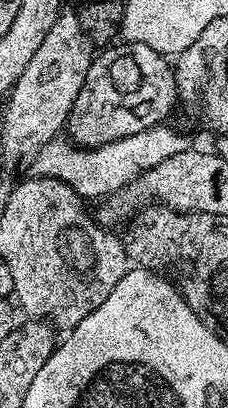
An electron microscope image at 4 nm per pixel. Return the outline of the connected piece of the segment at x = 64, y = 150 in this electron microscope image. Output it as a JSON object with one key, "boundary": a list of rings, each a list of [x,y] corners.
{"boundary":[[[170,125],[150,127],[144,133],[136,133],[132,137],[124,137],[120,141],[99,147],[79,147],[59,137],[44,144],[38,154],[33,156],[33,174],[64,181],[87,201],[101,201],[137,179],[142,172],[160,165],[160,161],[168,161],[172,153],[180,153],[187,150],[187,147],[185,137],[180,132],[173,131]]]}

